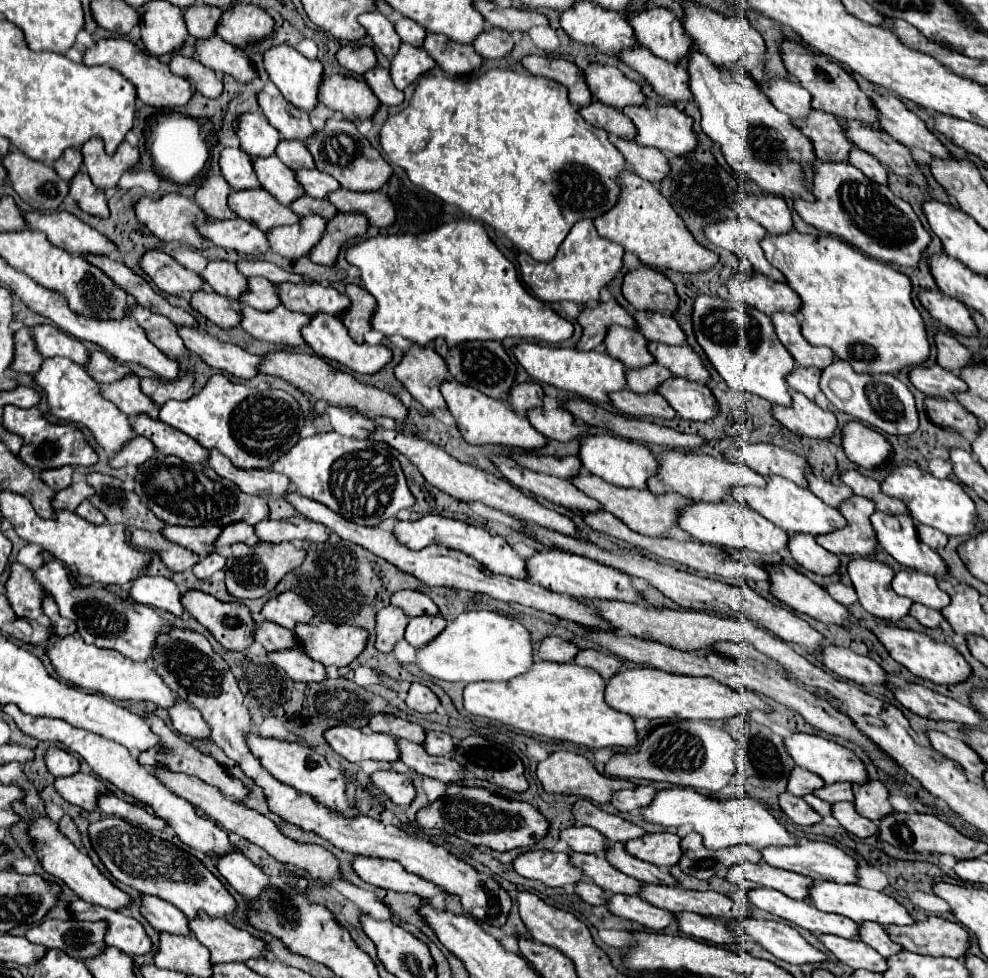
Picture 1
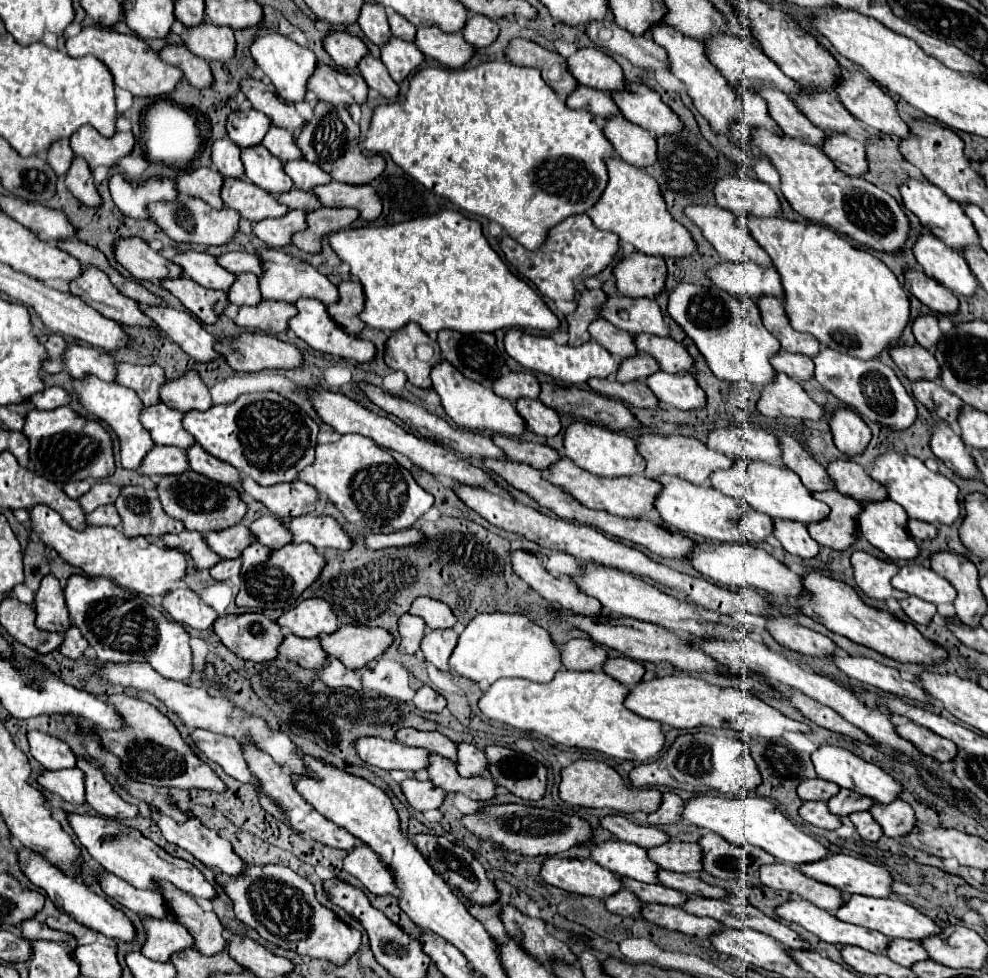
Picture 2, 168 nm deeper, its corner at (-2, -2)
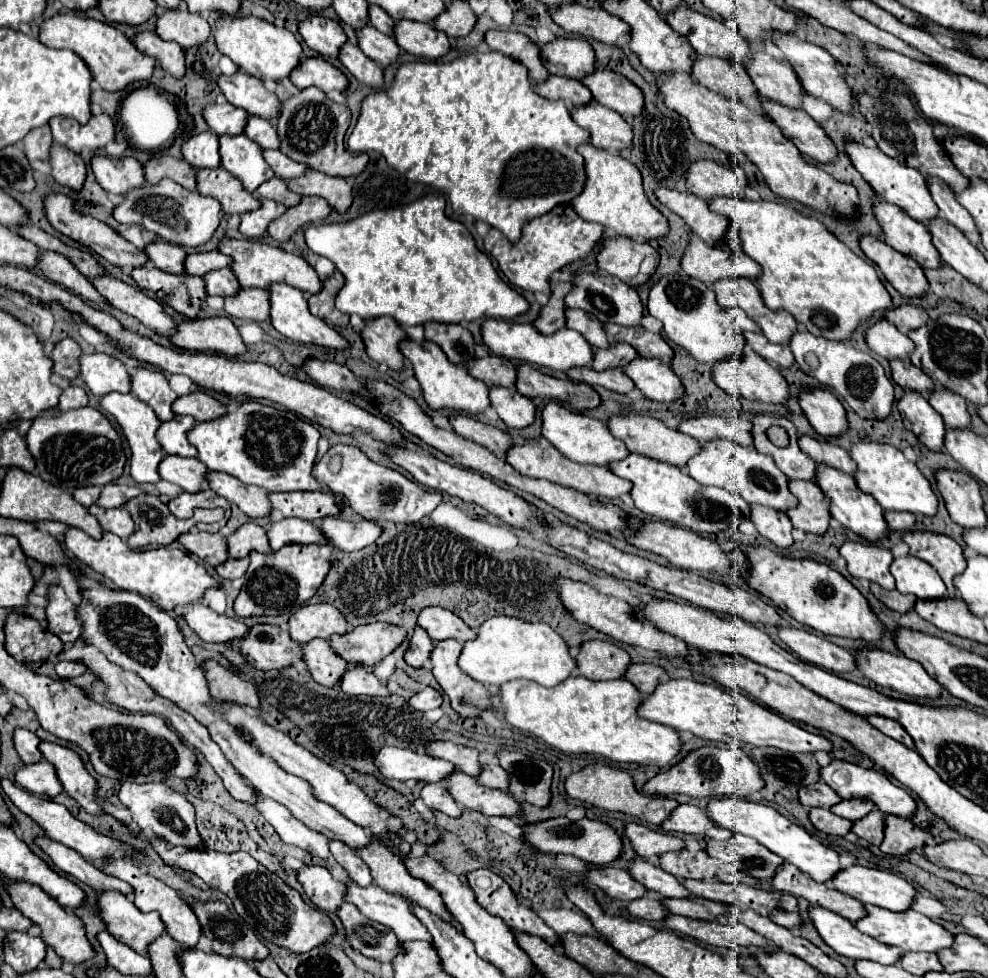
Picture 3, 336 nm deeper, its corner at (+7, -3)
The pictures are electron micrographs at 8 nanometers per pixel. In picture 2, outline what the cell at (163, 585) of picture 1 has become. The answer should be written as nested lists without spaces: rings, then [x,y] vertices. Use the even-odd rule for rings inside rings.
[[[177,587],[169,595],[165,595],[163,607],[177,623],[189,625],[199,631],[213,629],[213,623],[221,617],[215,609],[205,605],[195,591],[187,587]]]

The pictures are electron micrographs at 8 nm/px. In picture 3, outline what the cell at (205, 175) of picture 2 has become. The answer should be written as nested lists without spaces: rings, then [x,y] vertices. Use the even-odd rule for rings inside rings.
[[[168,154],[154,156],[144,164],[144,172],[150,184],[158,184],[162,178],[170,178],[188,190],[196,190],[196,168],[192,168],[186,160],[178,160]]]

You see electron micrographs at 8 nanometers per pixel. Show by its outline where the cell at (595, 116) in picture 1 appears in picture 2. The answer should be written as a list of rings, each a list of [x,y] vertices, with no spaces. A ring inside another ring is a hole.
[[[579,85],[569,99],[565,99],[565,103],[573,109],[587,109],[591,115],[595,117],[607,117],[607,115],[617,115],[617,105],[613,103],[613,99],[599,89],[591,89],[591,87],[583,87]]]

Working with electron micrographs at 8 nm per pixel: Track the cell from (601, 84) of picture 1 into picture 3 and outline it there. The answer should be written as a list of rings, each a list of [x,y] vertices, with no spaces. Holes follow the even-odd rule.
[[[556,38],[542,48],[542,60],[550,74],[582,80],[596,70],[596,54],[582,38]]]

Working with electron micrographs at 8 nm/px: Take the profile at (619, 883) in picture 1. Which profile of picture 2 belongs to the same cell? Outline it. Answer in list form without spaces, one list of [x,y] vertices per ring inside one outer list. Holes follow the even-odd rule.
[[[627,879],[625,887],[629,891],[633,891],[645,903],[661,903],[661,905],[681,907],[689,899],[689,895],[685,895],[681,891],[675,891],[671,887],[665,887],[665,885],[645,885],[645,883],[637,883],[635,879]]]

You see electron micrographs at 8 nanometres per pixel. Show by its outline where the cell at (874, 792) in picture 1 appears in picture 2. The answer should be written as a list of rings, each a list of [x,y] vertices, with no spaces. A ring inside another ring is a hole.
[[[895,799],[891,805],[873,803],[869,813],[877,819],[877,823],[883,827],[883,833],[891,839],[905,837],[915,829],[917,823],[911,805],[905,803],[903,799]]]

